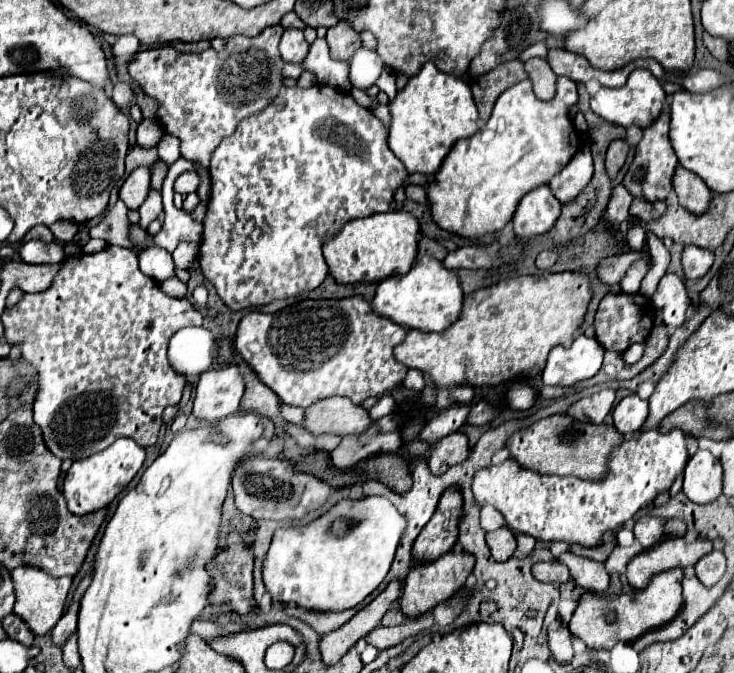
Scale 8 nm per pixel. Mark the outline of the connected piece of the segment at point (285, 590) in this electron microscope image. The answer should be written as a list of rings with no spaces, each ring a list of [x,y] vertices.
[[[366,496],[362,500],[340,500],[326,514],[302,528],[280,528],[274,532],[270,550],[264,558],[264,584],[276,602],[294,602],[306,610],[342,612],[354,608],[372,594],[386,578],[400,540],[406,532],[406,518],[396,512],[394,504],[384,496]]]

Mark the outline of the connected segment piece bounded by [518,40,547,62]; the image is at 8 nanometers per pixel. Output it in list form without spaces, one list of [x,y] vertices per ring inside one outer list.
[[[545,40],[533,44],[532,46],[524,50],[524,52],[520,54],[520,56],[518,56],[518,58],[523,62],[526,62],[530,58],[534,58],[534,57],[540,57],[540,58],[546,59],[547,46],[546,46]]]

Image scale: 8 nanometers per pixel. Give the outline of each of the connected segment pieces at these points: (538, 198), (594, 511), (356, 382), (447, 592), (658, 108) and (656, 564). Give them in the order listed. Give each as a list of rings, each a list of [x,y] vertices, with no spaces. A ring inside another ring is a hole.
[[[548,186],[528,192],[514,214],[514,232],[522,240],[530,240],[550,232],[560,216],[562,204],[552,196]]]
[[[650,430],[616,448],[602,482],[576,476],[542,476],[520,468],[516,460],[504,460],[502,464],[480,468],[472,478],[472,492],[476,506],[494,506],[500,510],[506,526],[514,532],[528,534],[542,542],[562,540],[566,544],[594,548],[602,544],[606,532],[616,532],[634,518],[640,508],[652,504],[660,492],[670,490],[674,480],[684,472],[686,462],[684,432],[672,430],[662,434]],[[606,490],[612,490],[612,494]]]
[[[350,296],[342,300],[302,300],[274,314],[252,310],[238,324],[234,348],[252,366],[260,382],[274,390],[284,404],[308,408],[312,402],[330,396],[344,396],[354,404],[362,404],[370,396],[402,386],[408,368],[394,358],[394,348],[404,342],[406,336],[408,328],[376,314],[370,300]]]
[[[448,552],[444,556],[440,556],[434,562],[428,564],[414,564],[410,574],[406,576],[406,584],[404,584],[404,592],[400,596],[400,610],[404,616],[408,618],[416,618],[422,616],[426,612],[430,612],[436,604],[448,602],[466,582],[468,574],[474,568],[474,556],[472,554],[464,554],[464,552]]]
[[[638,68],[628,76],[628,82],[622,88],[600,88],[592,98],[590,98],[590,108],[596,112],[600,118],[618,124],[618,126],[638,126],[638,128],[648,128],[664,108],[664,88],[656,80],[656,76],[650,70]]]
[[[670,538],[664,540],[640,554],[636,554],[626,568],[626,582],[634,590],[642,590],[648,586],[650,578],[672,570],[672,568],[684,568],[694,566],[702,556],[712,552],[712,542],[706,538],[696,538],[694,542],[686,544],[684,538]]]

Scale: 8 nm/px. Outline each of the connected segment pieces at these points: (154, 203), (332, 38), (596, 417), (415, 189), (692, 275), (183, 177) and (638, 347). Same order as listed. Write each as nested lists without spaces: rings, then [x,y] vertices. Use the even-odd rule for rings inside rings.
[[[150,190],[150,194],[148,194],[148,198],[144,200],[144,204],[138,208],[138,214],[140,214],[138,226],[146,230],[148,224],[150,224],[152,220],[156,220],[160,212],[162,212],[162,196],[160,196],[160,192]]]
[[[340,20],[336,26],[332,26],[326,34],[326,42],[330,46],[330,56],[334,60],[348,60],[354,50],[358,50],[362,46],[360,42],[360,34],[354,32],[352,28],[348,28],[348,22]]]
[[[604,388],[588,398],[578,400],[576,404],[572,404],[568,408],[568,414],[580,422],[594,422],[594,424],[602,424],[602,420],[606,418],[606,414],[614,408],[614,396],[616,392],[610,388]]]
[[[407,185],[405,188],[406,198],[417,203],[427,204],[428,197],[426,188],[420,185]]]
[[[686,246],[682,252],[682,268],[688,280],[702,278],[710,270],[712,262],[714,262],[714,254],[710,250],[698,246]]]
[[[188,170],[188,172],[184,172],[184,174],[180,174],[180,176],[176,178],[176,182],[174,182],[174,192],[186,196],[186,194],[190,194],[190,192],[196,192],[198,184],[200,184],[200,176],[198,176],[194,170]]]
[[[632,344],[632,346],[622,354],[622,358],[624,358],[626,364],[634,364],[634,362],[638,362],[638,360],[642,358],[642,354],[644,354],[644,344]]]

